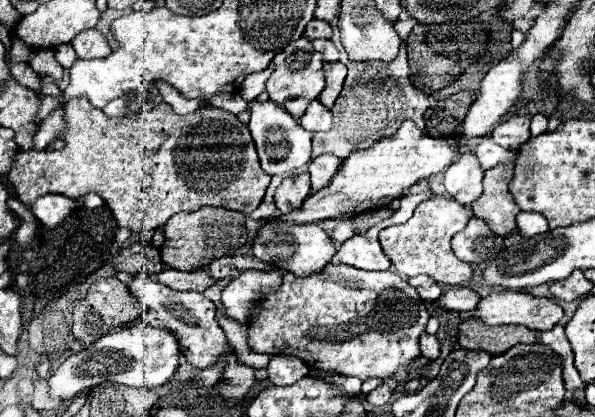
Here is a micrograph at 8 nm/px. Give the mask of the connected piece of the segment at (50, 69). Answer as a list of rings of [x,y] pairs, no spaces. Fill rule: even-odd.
[[[38,50],[36,54],[30,54],[28,64],[32,66],[32,70],[36,74],[48,74],[48,76],[56,78],[56,82],[62,80],[62,76],[64,76],[64,68],[58,64],[54,52],[40,52]]]

